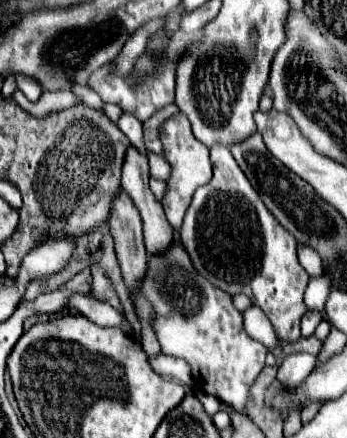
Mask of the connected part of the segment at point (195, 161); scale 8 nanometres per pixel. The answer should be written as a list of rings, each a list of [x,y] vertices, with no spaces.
[[[175,113],[173,117],[163,121],[163,125],[159,127],[159,139],[163,143],[163,157],[171,165],[171,175],[167,179],[167,191],[161,199],[161,205],[163,205],[165,217],[167,217],[169,225],[173,227],[173,231],[179,231],[185,211],[189,207],[191,195],[195,193],[197,187],[209,183],[209,179],[213,175],[213,169],[209,165],[209,155],[207,155],[209,149],[201,141],[195,139],[195,135],[191,133],[191,125],[183,113]]]

